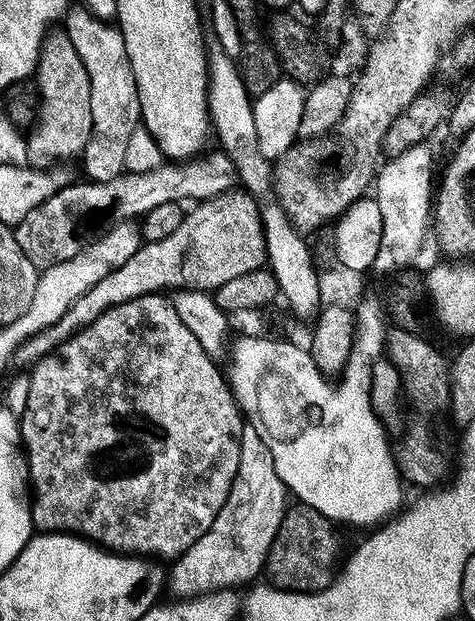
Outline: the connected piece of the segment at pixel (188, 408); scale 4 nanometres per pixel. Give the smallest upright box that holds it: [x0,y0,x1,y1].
[18,292,245,559]

